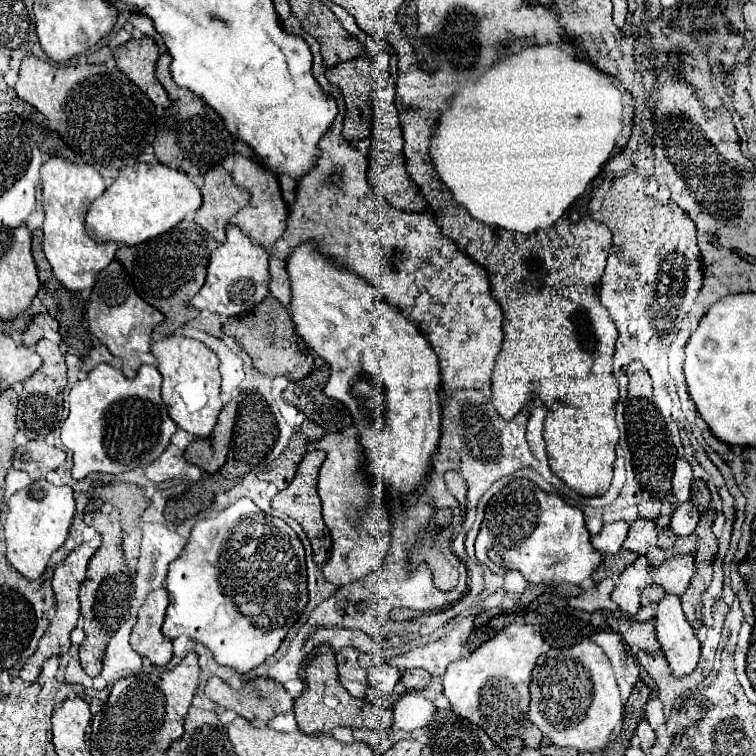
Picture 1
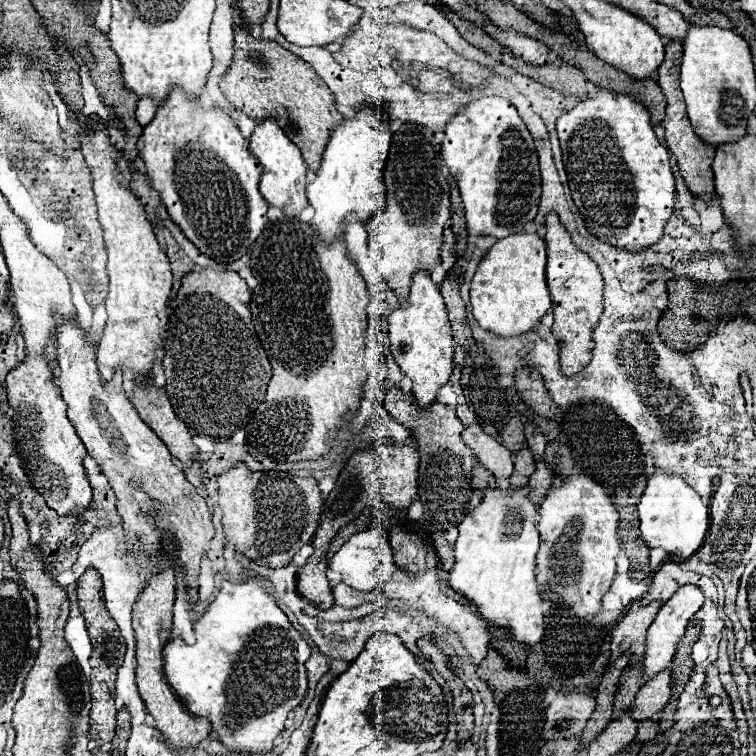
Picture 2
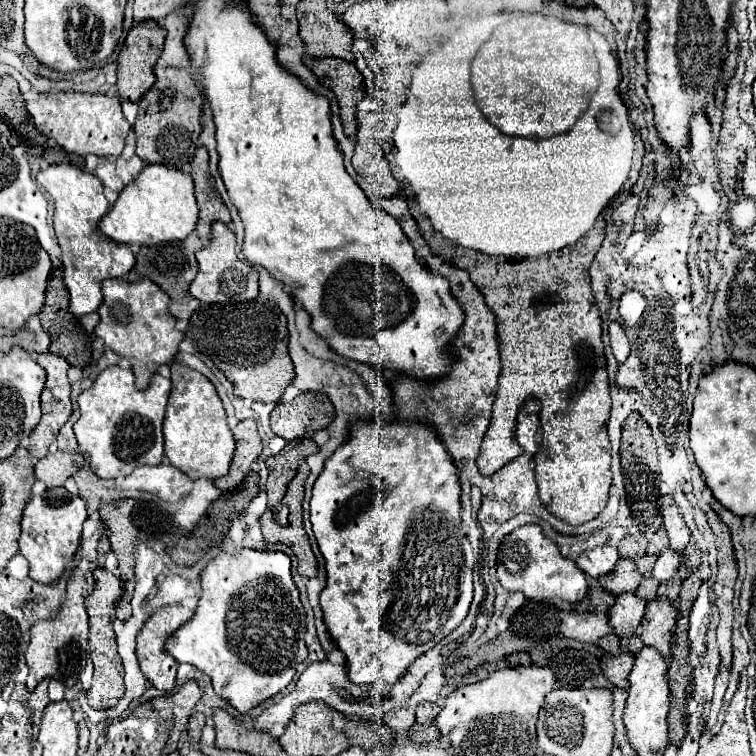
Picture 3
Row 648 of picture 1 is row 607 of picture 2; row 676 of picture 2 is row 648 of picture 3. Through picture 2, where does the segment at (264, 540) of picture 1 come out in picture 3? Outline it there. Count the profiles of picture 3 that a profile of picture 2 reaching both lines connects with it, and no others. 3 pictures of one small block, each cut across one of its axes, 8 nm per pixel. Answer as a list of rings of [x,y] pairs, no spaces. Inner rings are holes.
[[[244,548],[240,554],[220,552],[200,576],[202,596],[194,618],[166,642],[166,650],[178,660],[196,666],[210,676],[214,692],[230,702],[240,714],[256,708],[264,700],[282,692],[308,656],[304,644],[306,616],[298,598],[298,588],[290,576],[290,558],[284,552],[258,552]]]

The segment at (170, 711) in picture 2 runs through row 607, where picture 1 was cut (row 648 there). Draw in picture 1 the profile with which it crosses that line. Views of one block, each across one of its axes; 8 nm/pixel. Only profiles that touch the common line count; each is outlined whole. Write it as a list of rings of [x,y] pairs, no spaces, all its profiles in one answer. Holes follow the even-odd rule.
[[[158,588],[150,592],[150,598],[140,606],[140,614],[137,615],[136,626],[130,634],[132,648],[146,656],[156,666],[166,666],[172,658],[172,640],[168,640],[162,634],[162,620],[168,606],[168,594],[164,588]]]

